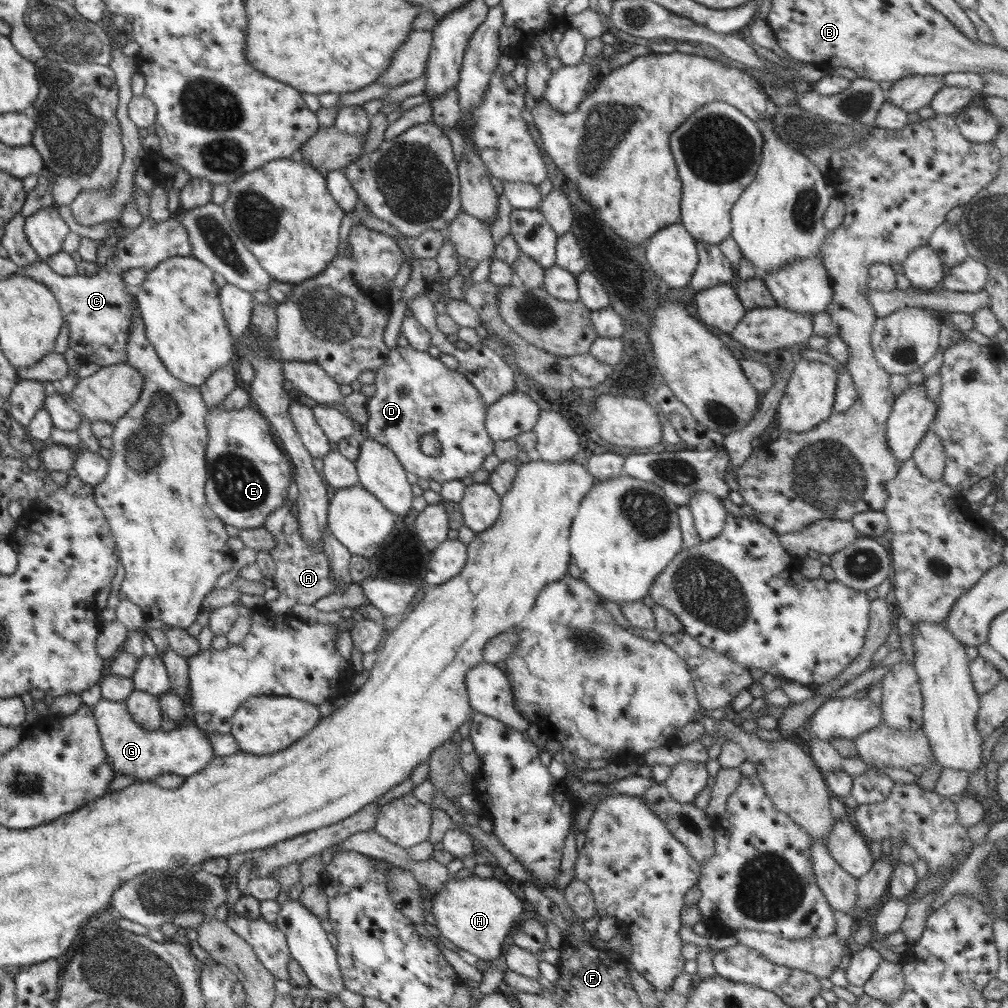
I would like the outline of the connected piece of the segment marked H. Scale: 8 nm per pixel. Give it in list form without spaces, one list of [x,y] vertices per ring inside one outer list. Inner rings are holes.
[[[472,875],[464,879],[451,878],[442,886],[438,896],[434,896],[432,901],[432,916],[436,919],[436,928],[440,934],[462,950],[468,950],[478,956],[481,960],[492,960],[500,962],[502,959],[502,942],[510,934],[512,928],[518,924],[518,916],[524,910],[524,901],[522,901],[512,890],[500,882],[500,877],[482,878],[478,875]]]

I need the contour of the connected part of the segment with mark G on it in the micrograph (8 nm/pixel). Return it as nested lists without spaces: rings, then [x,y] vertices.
[[[106,698],[93,706],[96,724],[102,739],[102,746],[112,769],[120,775],[134,775],[139,782],[156,779],[164,774],[190,777],[201,772],[214,758],[214,751],[207,733],[190,719],[190,725],[165,730],[142,728],[134,722],[125,701]]]

